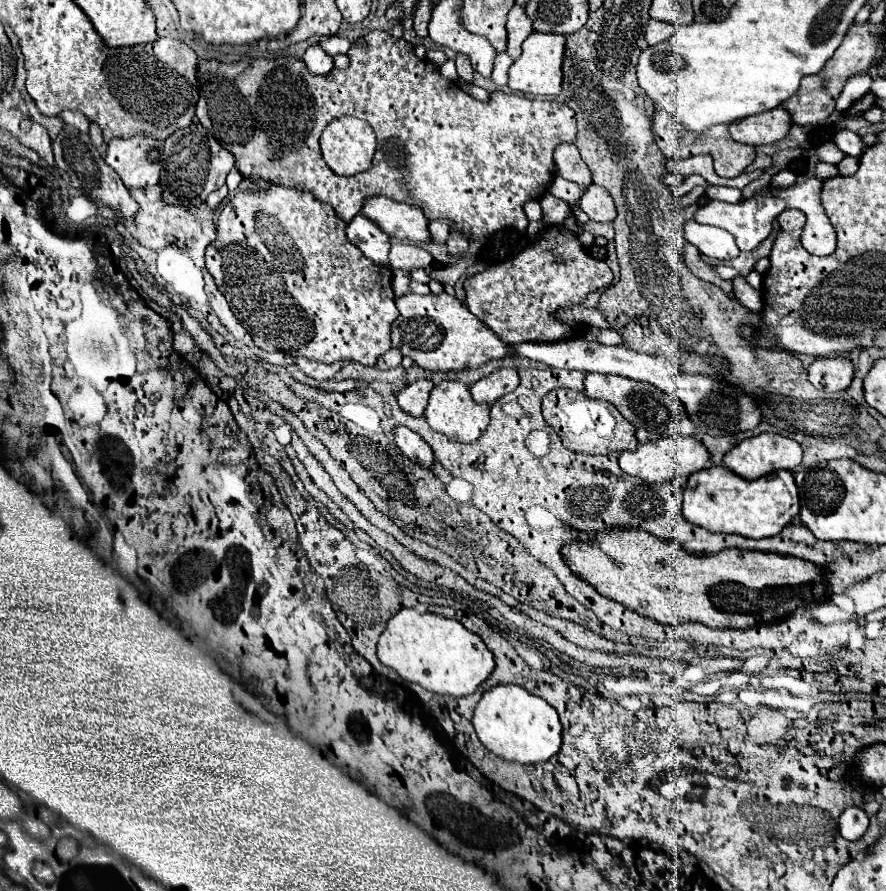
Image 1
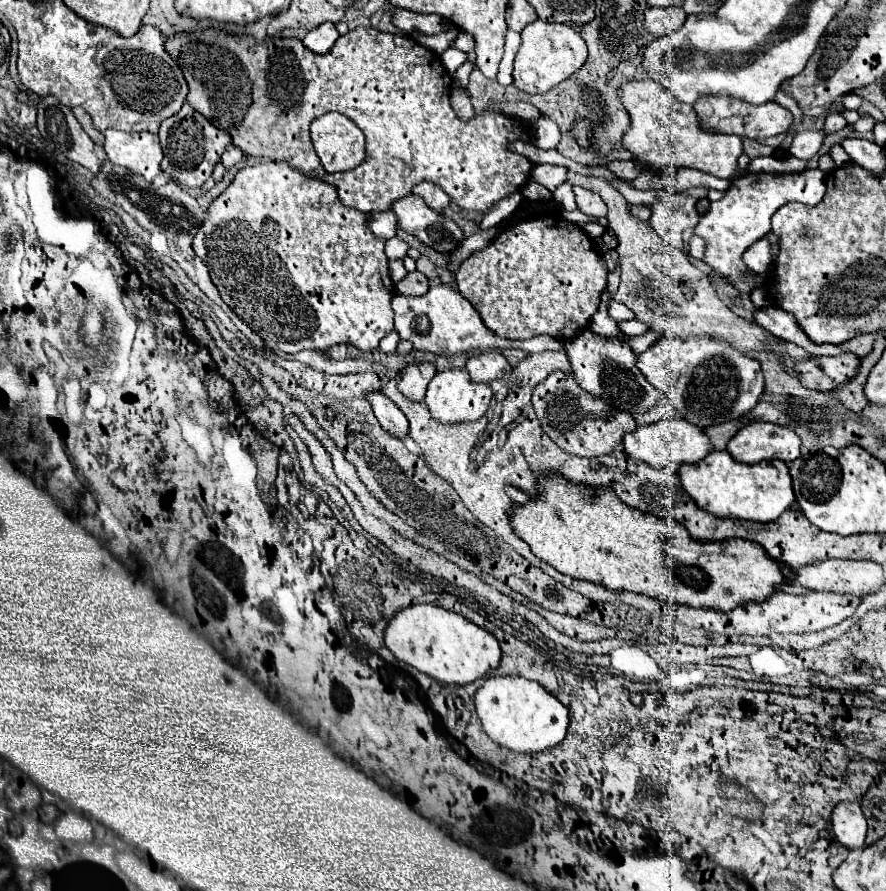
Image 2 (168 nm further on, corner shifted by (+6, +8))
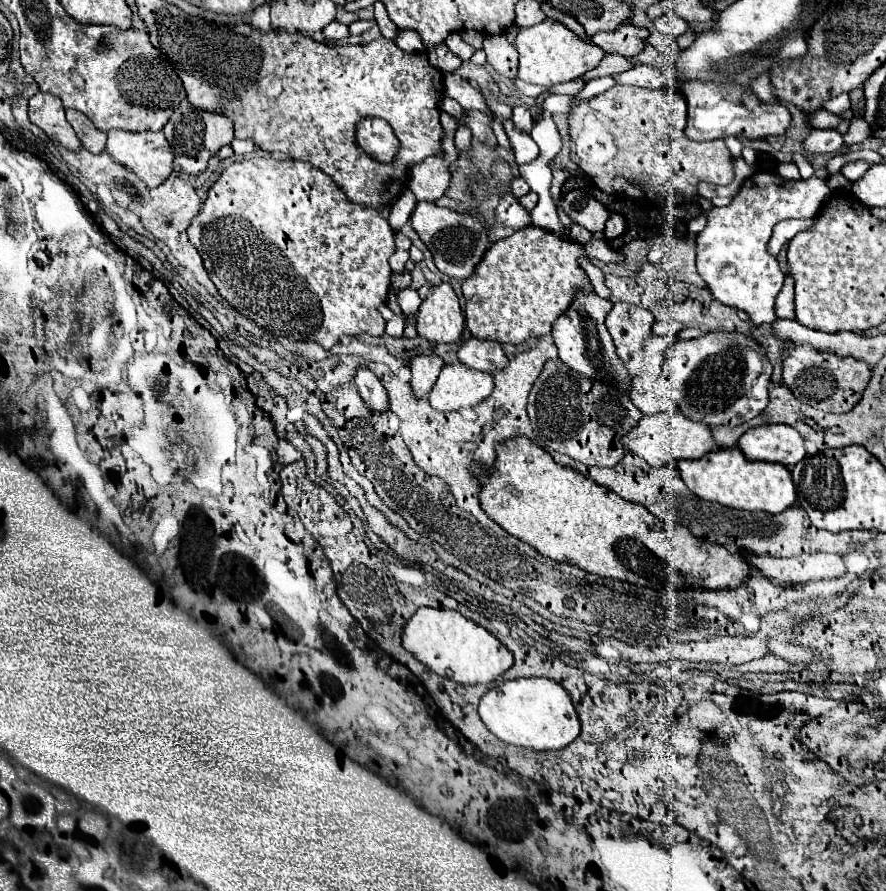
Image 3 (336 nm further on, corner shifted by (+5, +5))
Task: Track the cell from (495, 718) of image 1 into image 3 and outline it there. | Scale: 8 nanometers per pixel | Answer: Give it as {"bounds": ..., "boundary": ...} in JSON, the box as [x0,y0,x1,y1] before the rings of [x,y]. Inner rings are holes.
{"bounds":[479,678,581,750],"boundary":[[[547,678],[507,680],[481,696],[479,716],[483,724],[505,744],[531,750],[561,750],[571,744],[581,730],[571,696]]]}

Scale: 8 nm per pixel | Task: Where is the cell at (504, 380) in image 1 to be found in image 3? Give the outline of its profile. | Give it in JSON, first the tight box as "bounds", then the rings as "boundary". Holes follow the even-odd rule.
{"bounds":[457,338,507,374],"boundary":[[[469,338],[459,348],[457,356],[465,366],[479,370],[479,372],[489,372],[489,374],[503,370],[507,366],[507,356],[505,356],[501,344],[489,342],[489,340]]]}

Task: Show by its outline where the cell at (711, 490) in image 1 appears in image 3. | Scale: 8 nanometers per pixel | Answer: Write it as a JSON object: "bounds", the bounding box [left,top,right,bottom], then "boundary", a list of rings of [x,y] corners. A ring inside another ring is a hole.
{"bounds":[679,448,795,514],"boundary":[[[715,448],[699,460],[679,460],[679,472],[687,488],[701,500],[719,502],[747,512],[779,514],[795,502],[795,486],[789,470],[773,462],[749,462],[739,448]]]}

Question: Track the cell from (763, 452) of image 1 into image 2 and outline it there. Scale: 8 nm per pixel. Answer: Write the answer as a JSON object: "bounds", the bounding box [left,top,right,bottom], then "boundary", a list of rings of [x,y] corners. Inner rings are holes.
{"bounds":[726,423,800,463],"boundary":[[[750,423],[742,427],[730,441],[726,451],[740,463],[760,463],[766,459],[794,461],[800,455],[800,437],[794,429],[774,423]]]}

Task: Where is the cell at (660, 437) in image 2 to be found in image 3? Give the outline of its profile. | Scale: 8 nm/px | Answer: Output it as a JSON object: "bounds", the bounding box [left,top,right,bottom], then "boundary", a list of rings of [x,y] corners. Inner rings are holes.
{"bounds":[623,410,715,468],"boundary":[[[671,410],[655,416],[643,416],[637,422],[637,426],[631,432],[627,432],[627,436],[623,436],[623,446],[641,456],[653,468],[661,468],[667,464],[675,464],[679,460],[703,458],[715,448],[715,442],[707,424],[697,424],[685,418],[679,410]]]}

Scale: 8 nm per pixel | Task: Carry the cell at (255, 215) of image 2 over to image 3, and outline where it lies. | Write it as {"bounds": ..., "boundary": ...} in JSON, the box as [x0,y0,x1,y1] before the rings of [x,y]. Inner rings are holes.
{"bounds":[187,158,395,374],"boundary":[[[273,158],[233,162],[211,186],[209,196],[199,216],[187,228],[187,234],[201,254],[205,270],[219,294],[235,308],[233,314],[221,314],[221,310],[217,314],[219,322],[225,326],[225,336],[279,374],[283,374],[283,364],[291,360],[287,340],[333,346],[343,334],[385,334],[387,322],[379,314],[379,306],[385,302],[391,286],[391,268],[387,260],[395,252],[393,230],[377,210],[349,202],[333,178],[319,168],[301,160]],[[331,318],[339,320],[339,326],[327,328],[327,320]]]}

